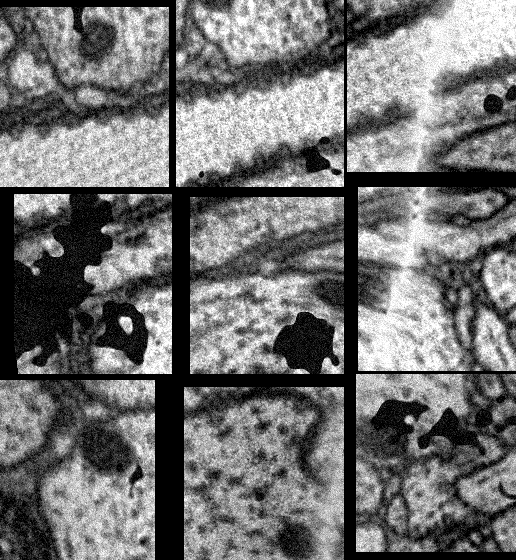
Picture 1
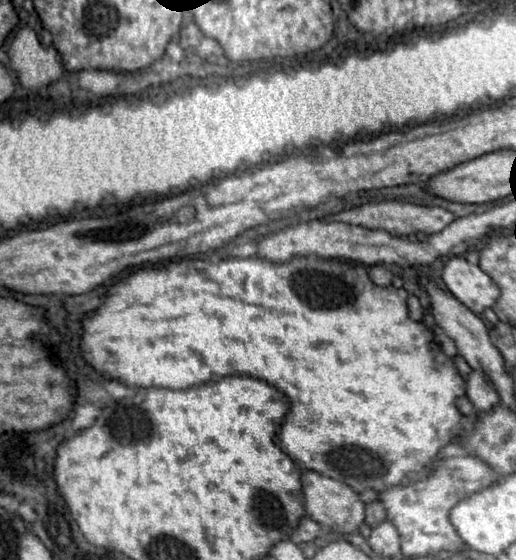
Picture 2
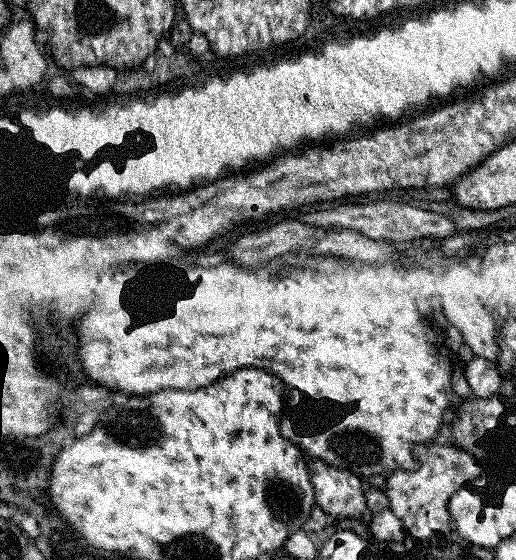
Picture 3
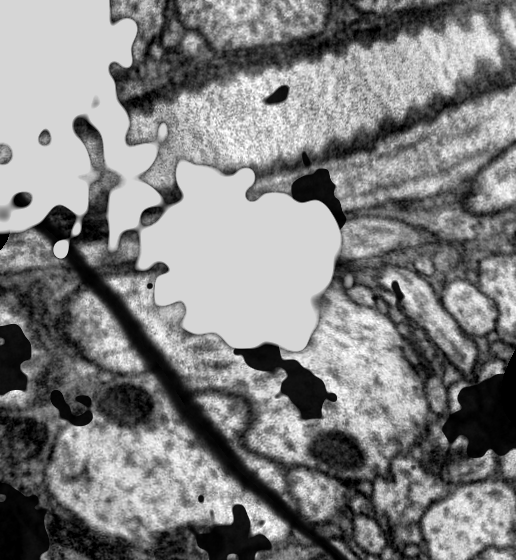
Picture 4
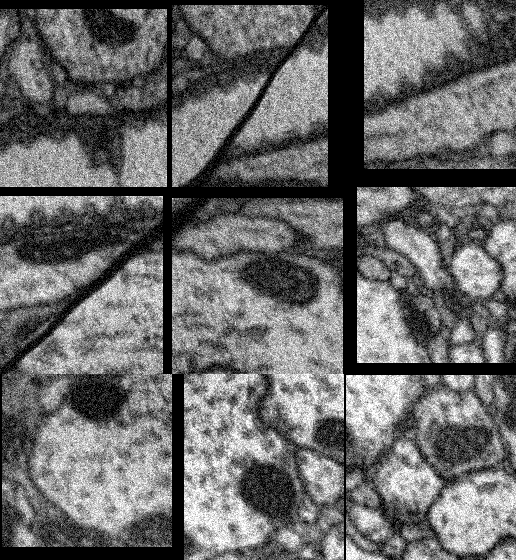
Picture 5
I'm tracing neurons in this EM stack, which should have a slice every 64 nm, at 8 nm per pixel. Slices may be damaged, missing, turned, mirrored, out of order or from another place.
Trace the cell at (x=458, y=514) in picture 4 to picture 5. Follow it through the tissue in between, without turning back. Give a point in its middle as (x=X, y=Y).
(x=474, y=513)

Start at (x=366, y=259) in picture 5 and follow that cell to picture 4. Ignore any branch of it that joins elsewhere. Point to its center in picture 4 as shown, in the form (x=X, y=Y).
(x=363, y=295)

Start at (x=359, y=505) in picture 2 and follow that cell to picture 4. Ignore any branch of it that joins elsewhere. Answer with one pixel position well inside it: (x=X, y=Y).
(x=323, y=499)

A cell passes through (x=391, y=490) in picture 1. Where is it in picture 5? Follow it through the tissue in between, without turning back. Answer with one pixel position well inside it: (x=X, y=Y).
(x=365, y=495)

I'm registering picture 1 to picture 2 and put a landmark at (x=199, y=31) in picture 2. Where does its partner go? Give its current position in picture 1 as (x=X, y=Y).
(x=201, y=34)

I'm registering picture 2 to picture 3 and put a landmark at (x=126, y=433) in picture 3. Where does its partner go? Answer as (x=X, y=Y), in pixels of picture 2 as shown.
(x=115, y=427)

